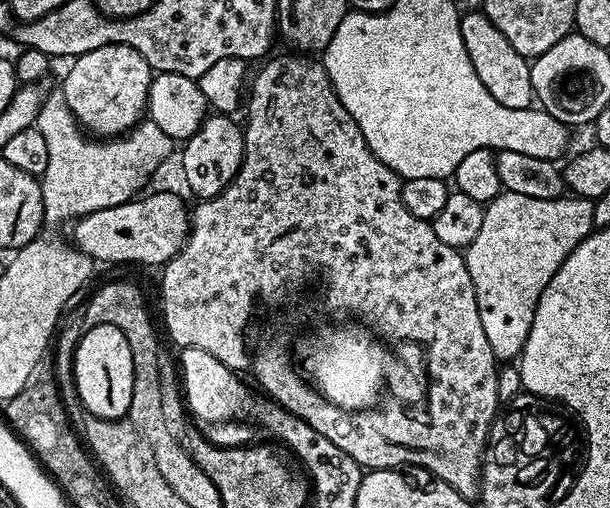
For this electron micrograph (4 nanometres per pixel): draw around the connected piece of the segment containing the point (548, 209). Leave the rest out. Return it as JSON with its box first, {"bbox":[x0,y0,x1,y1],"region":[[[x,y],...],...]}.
{"bbox":[463,190,594,361],"region":[[[501,190],[500,194],[484,208],[482,225],[478,228],[478,237],[470,241],[470,245],[463,252],[466,261],[466,269],[470,269],[470,281],[474,281],[474,297],[478,297],[478,317],[482,321],[482,329],[486,333],[486,341],[490,341],[490,349],[494,349],[497,360],[512,361],[519,356],[520,351],[526,345],[526,337],[530,337],[530,325],[534,325],[534,309],[538,305],[538,297],[542,297],[542,289],[550,285],[550,277],[558,273],[562,261],[570,257],[572,250],[580,244],[587,235],[594,230],[594,202],[591,199],[579,197],[561,197],[559,199],[539,199],[538,197],[526,197],[523,193],[510,193]]]}

